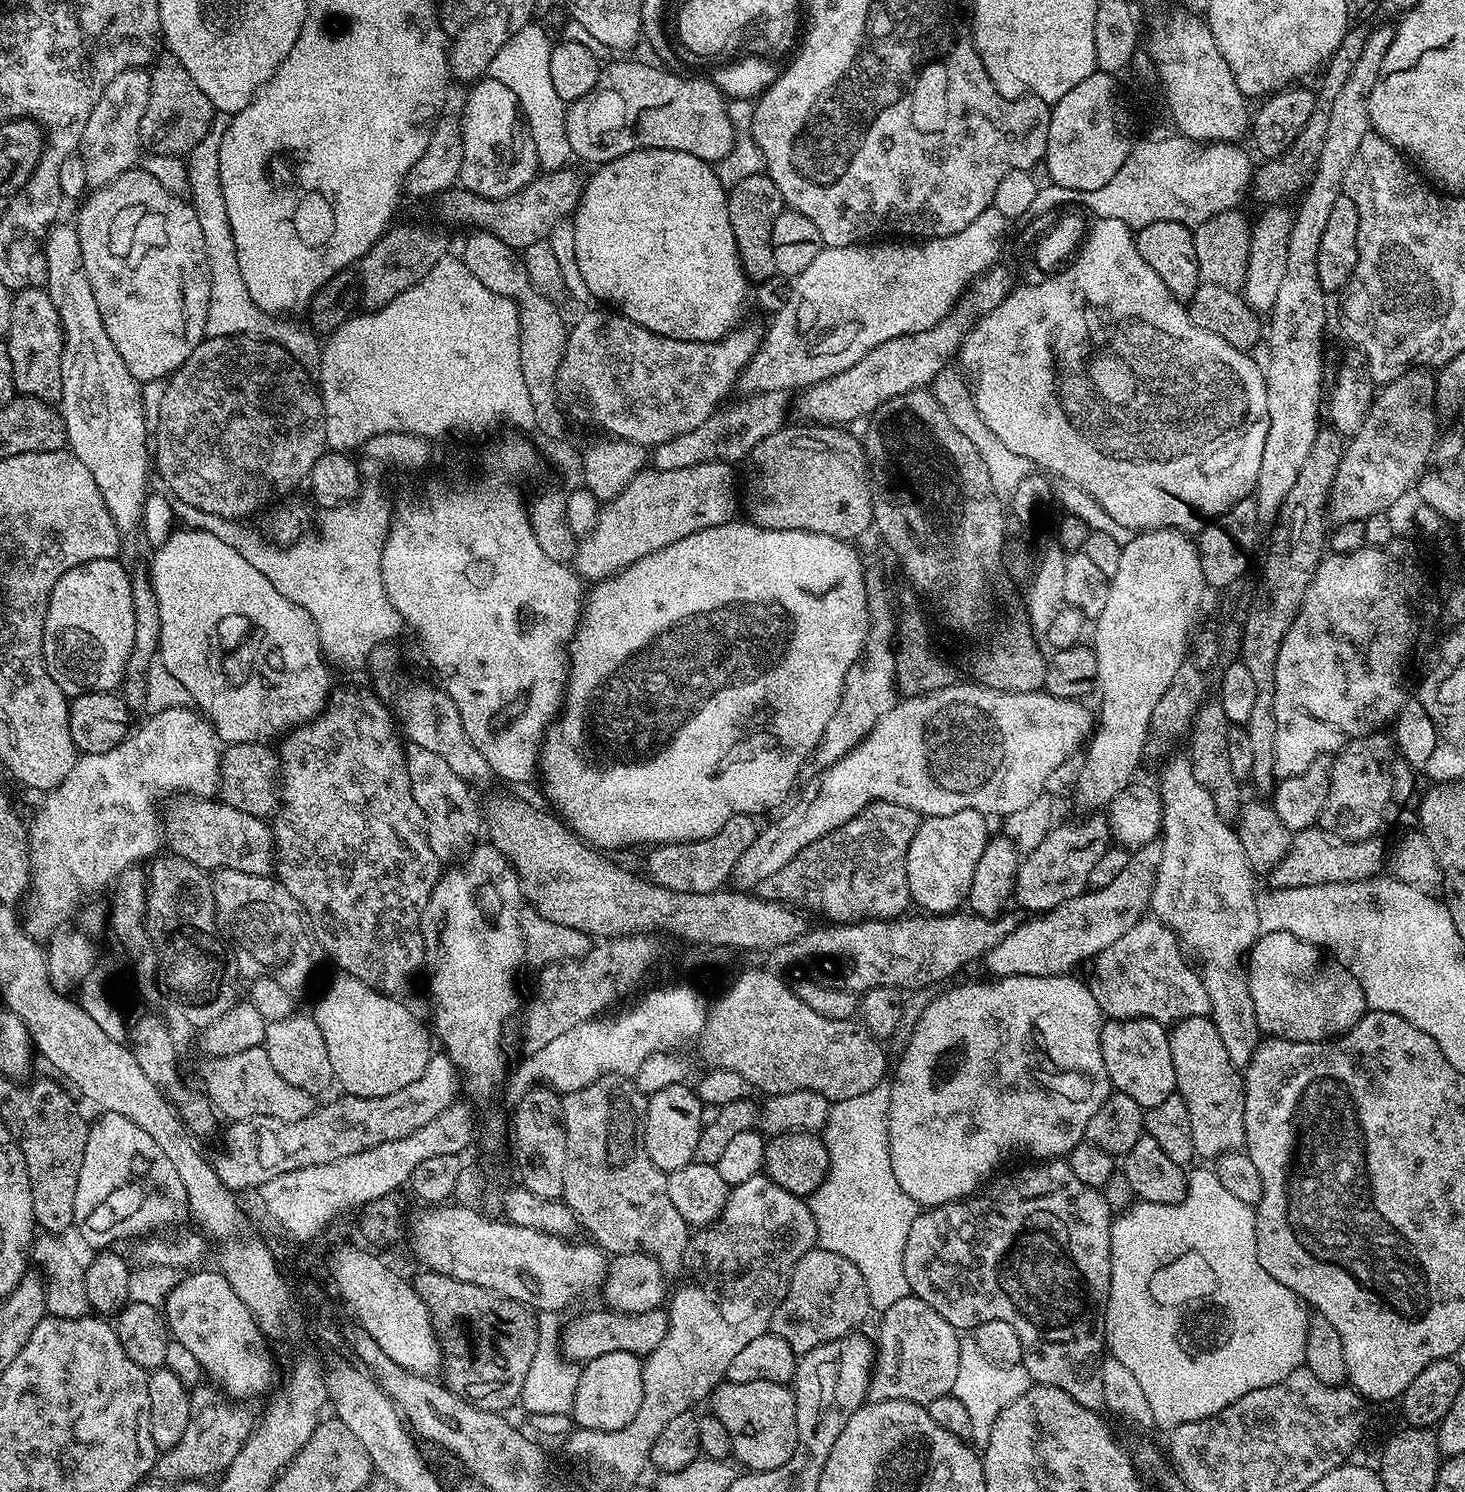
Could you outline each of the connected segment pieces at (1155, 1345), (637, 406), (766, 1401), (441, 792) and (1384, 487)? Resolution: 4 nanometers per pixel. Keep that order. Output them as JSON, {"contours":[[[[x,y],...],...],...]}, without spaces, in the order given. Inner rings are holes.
{"contours":[[[[1211,1167],[1195,1168],[1191,1169],[1193,1172],[1187,1173],[1188,1192],[1178,1203],[1155,1204],[1140,1200],[1133,1203],[1132,1207],[1123,1209],[1112,1221],[1112,1277],[1108,1305],[1102,1321],[1104,1343],[1111,1356],[1122,1362],[1122,1366],[1126,1366],[1126,1370],[1130,1370],[1134,1378],[1138,1378],[1142,1391],[1150,1402],[1153,1425],[1157,1429],[1164,1428],[1163,1430],[1177,1428],[1186,1422],[1206,1420],[1242,1398],[1242,1394],[1282,1382],[1282,1378],[1303,1365],[1306,1350],[1309,1309],[1296,1293],[1282,1286],[1282,1282],[1274,1282],[1274,1278],[1270,1278],[1270,1274],[1262,1270],[1256,1249],[1256,1213],[1253,1205],[1241,1202],[1239,1198],[1234,1198],[1234,1194],[1229,1194],[1222,1187],[1222,1182],[1218,1182]]],[[[615,310],[604,311],[608,312],[588,312],[576,325],[572,324],[567,329],[568,340],[565,342],[564,357],[561,359],[558,384],[564,392],[565,390],[573,392],[578,399],[584,400],[585,406],[588,407],[589,418],[604,431],[601,433],[615,437],[617,440],[628,440],[631,443],[643,444],[648,450],[655,448],[662,442],[670,442],[682,434],[701,431],[705,427],[703,424],[715,414],[716,407],[727,398],[728,391],[737,387],[740,372],[750,362],[752,355],[760,349],[761,333],[759,331],[756,333],[752,328],[744,328],[745,326],[733,328],[728,335],[714,342],[686,342],[678,338],[666,338],[662,334],[654,334],[650,330],[638,326],[630,318],[621,316]]],[[[721,1382],[710,1397],[711,1415],[716,1416],[730,1430],[732,1456],[737,1465],[747,1471],[762,1473],[778,1470],[790,1458],[798,1442],[796,1421],[796,1393],[788,1384],[778,1382]]],[[[408,744],[406,755],[410,790],[414,794],[414,802],[422,806],[422,814],[428,823],[430,850],[434,850],[434,854],[442,862],[452,859],[455,861],[477,843],[476,835],[479,832],[481,835],[482,832],[482,808],[480,812],[469,784],[458,778],[458,774],[454,774],[454,770],[446,766],[445,760],[438,758],[438,754],[430,754],[430,750],[422,750],[422,746],[417,744]]],[[[1417,366],[1402,373],[1397,380],[1383,385],[1375,393],[1370,410],[1366,414],[1366,422],[1362,422],[1362,430],[1358,430],[1347,441],[1344,456],[1338,466],[1338,474],[1334,474],[1334,482],[1330,486],[1326,516],[1333,525],[1364,521],[1379,512],[1392,510],[1392,507],[1419,481],[1422,473],[1429,467],[1428,456],[1430,460],[1438,439],[1435,389],[1435,375],[1427,367]]]]}

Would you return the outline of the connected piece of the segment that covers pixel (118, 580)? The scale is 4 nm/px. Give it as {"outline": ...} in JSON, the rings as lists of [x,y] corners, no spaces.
{"outline":[[[91,556],[82,562],[74,562],[67,570],[62,570],[58,578],[54,578],[54,586],[44,595],[44,605],[40,615],[40,649],[42,662],[46,666],[46,674],[61,688],[65,696],[79,698],[91,692],[106,692],[115,689],[124,679],[126,662],[130,659],[130,652],[134,647],[134,601],[130,598],[130,582],[126,582],[125,565],[119,564],[116,556]]]}

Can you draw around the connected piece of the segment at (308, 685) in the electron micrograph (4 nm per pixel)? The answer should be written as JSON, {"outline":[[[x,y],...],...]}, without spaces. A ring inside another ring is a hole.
{"outline":[[[185,531],[183,535],[177,535],[168,544],[166,551],[159,557],[156,573],[156,590],[160,595],[162,608],[160,653],[166,662],[166,670],[170,670],[170,678],[174,678],[178,686],[186,686],[186,690],[190,690],[190,698],[194,698],[197,709],[202,710],[205,720],[224,742],[251,741],[253,738],[260,738],[263,732],[270,731],[275,724],[280,724],[283,720],[288,720],[289,729],[298,728],[301,724],[306,724],[320,715],[330,699],[334,685],[332,685],[332,676],[328,673],[329,661],[324,659],[324,651],[320,649],[318,630],[310,614],[306,614],[302,606],[286,602],[286,598],[282,598],[278,590],[274,590],[274,586],[270,586],[270,582],[262,578],[262,570],[250,566],[250,562],[246,562],[246,558],[242,558],[242,554],[234,550],[234,546],[226,546],[226,542],[218,542],[218,538],[210,538],[206,534],[197,532]]]}

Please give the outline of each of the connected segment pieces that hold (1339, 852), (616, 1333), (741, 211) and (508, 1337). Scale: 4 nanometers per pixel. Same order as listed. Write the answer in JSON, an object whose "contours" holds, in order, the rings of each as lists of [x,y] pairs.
{"contours":[[[[1319,827],[1304,828],[1295,833],[1285,857],[1270,873],[1272,888],[1293,888],[1315,884],[1341,884],[1347,880],[1370,880],[1386,864],[1386,848],[1380,838],[1367,840],[1337,840]]],[[[663,1307],[649,1312],[584,1312],[576,1316],[572,1324],[563,1325],[558,1341],[558,1352],[563,1359],[583,1366],[594,1358],[602,1358],[602,1354],[618,1354],[629,1352],[641,1358],[647,1358],[662,1342],[668,1329],[668,1314]]],[[[766,174],[745,178],[728,192],[730,226],[734,230],[740,261],[749,281],[766,281],[777,275],[777,253],[772,247],[772,231],[774,220],[778,218],[780,212],[785,211],[785,208],[786,205],[778,186],[774,186],[774,182]]],[[[427,1270],[421,1273],[421,1276],[414,1280],[416,1293],[422,1298],[422,1302],[426,1302],[426,1310],[443,1347],[452,1348],[452,1352],[445,1351],[442,1356],[444,1387],[458,1394],[458,1398],[473,1404],[478,1410],[507,1413],[507,1408],[519,1401],[526,1374],[530,1370],[530,1362],[534,1360],[537,1317],[517,1300],[499,1296],[497,1292],[491,1292],[482,1286],[474,1286],[474,1282],[458,1282],[458,1278]]]]}

